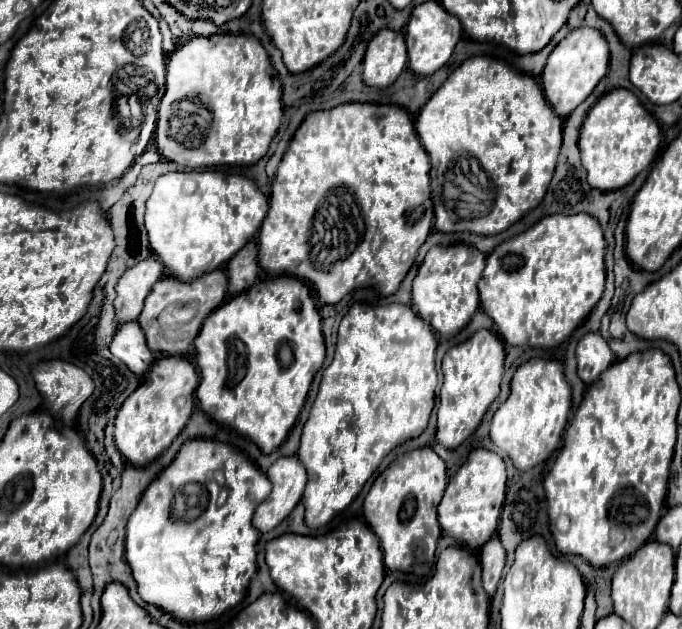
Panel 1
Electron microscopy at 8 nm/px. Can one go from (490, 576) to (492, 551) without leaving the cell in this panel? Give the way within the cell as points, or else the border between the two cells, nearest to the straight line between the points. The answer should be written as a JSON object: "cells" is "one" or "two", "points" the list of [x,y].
{"cells":"one","points":[[488,565]]}

